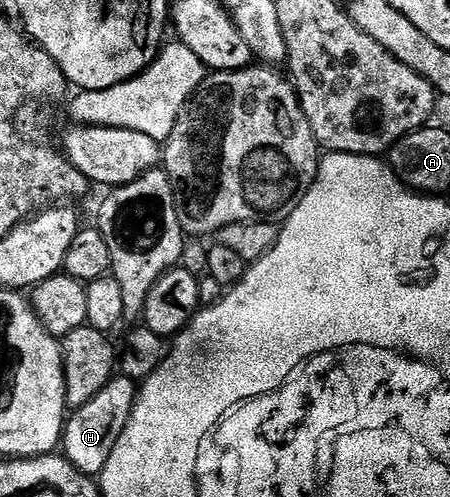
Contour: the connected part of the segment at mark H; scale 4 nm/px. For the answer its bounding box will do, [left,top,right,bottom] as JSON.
[61,373,136,477]

